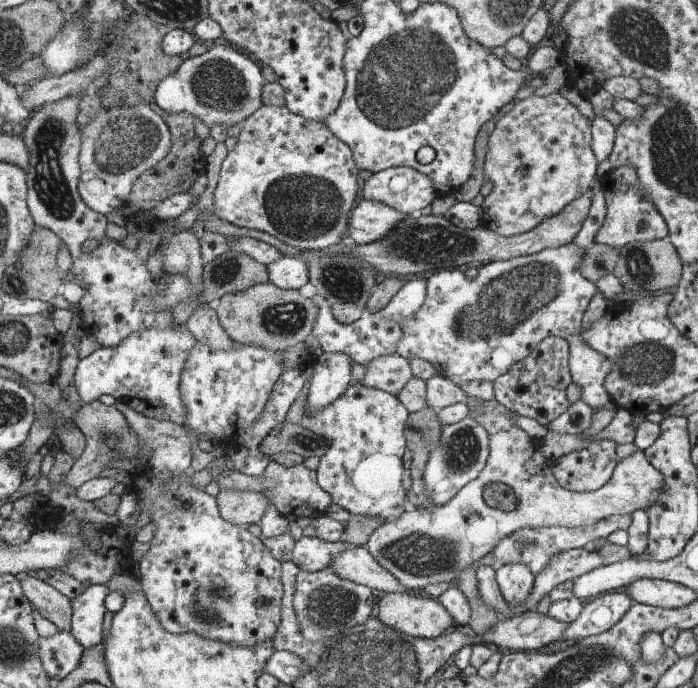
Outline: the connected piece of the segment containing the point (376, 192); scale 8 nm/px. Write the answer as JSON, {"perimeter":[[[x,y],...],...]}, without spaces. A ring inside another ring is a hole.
{"perimeter":[[[411,167],[374,173],[363,184],[362,199],[384,203],[402,215],[416,215],[437,198],[432,179]]]}

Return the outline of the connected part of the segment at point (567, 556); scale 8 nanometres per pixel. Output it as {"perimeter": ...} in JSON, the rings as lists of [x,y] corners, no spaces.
{"perimeter":[[[583,548],[570,549],[560,552],[560,556],[554,556],[552,562],[544,572],[535,576],[532,592],[528,600],[520,606],[510,609],[510,614],[518,615],[526,610],[536,609],[538,602],[549,593],[554,586],[562,582],[573,581],[604,566],[604,558],[596,551],[588,552]]]}

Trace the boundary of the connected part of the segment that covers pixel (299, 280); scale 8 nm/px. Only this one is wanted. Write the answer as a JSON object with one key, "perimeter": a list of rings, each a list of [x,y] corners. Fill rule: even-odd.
{"perimeter":[[[282,255],[267,265],[269,283],[282,289],[300,289],[309,282],[308,264],[302,259]]]}

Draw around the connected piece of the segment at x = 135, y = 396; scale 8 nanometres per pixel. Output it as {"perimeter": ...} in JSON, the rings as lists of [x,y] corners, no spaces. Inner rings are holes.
{"perimeter":[[[175,324],[164,329],[149,329],[130,334],[119,346],[98,348],[88,358],[79,360],[75,375],[77,394],[84,404],[97,401],[102,395],[112,395],[117,400],[127,402],[132,409],[144,416],[184,425],[188,419],[188,405],[180,392],[180,385],[184,365],[197,344],[196,336],[185,325]]]}

